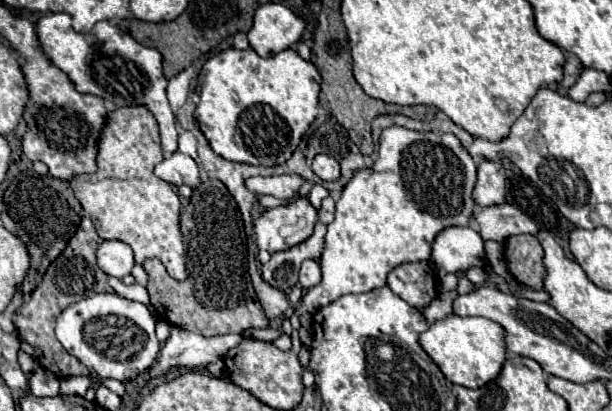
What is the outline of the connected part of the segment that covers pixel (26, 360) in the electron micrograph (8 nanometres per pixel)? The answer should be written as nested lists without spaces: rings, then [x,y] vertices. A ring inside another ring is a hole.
[[[24,351],[18,352],[18,362],[25,374],[34,372],[39,366],[38,362]]]

